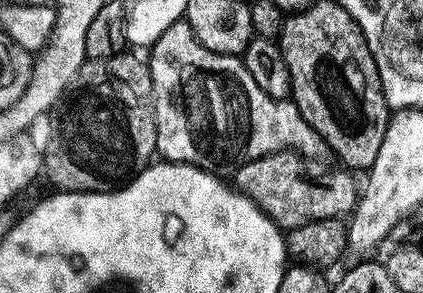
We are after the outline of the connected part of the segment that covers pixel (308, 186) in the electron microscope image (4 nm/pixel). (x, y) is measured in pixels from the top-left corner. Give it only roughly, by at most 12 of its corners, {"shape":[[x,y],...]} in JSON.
{"shape":[[297,152],[235,169],[234,187],[281,230],[356,205],[350,171]]}

